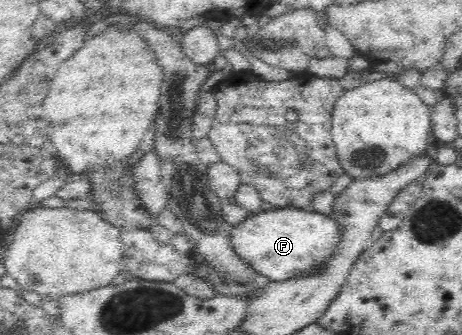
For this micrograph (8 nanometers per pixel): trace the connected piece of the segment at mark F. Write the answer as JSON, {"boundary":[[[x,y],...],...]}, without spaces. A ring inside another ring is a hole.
{"boundary":[[[275,208],[252,213],[230,231],[236,254],[269,281],[286,281],[318,271],[341,245],[342,228],[334,218],[312,210]]]}

